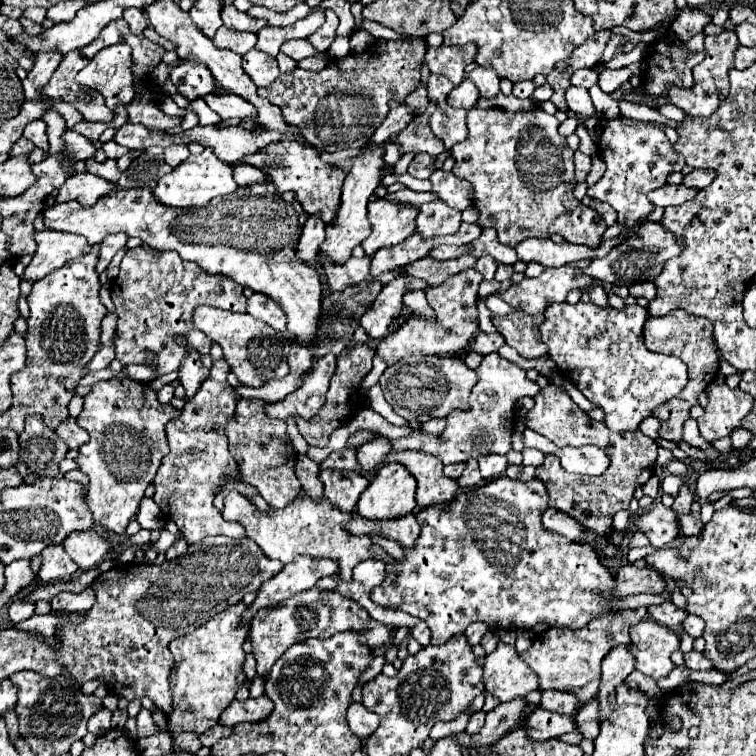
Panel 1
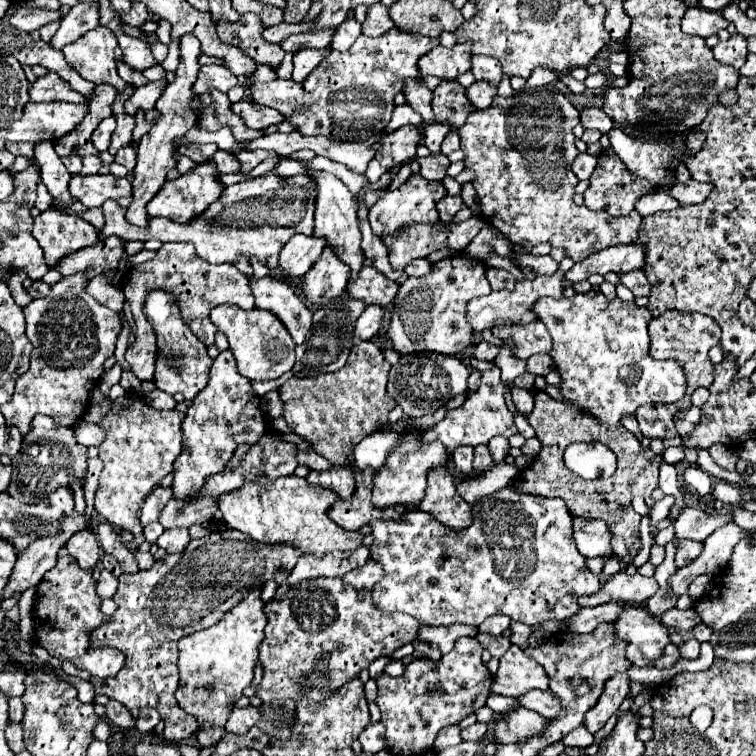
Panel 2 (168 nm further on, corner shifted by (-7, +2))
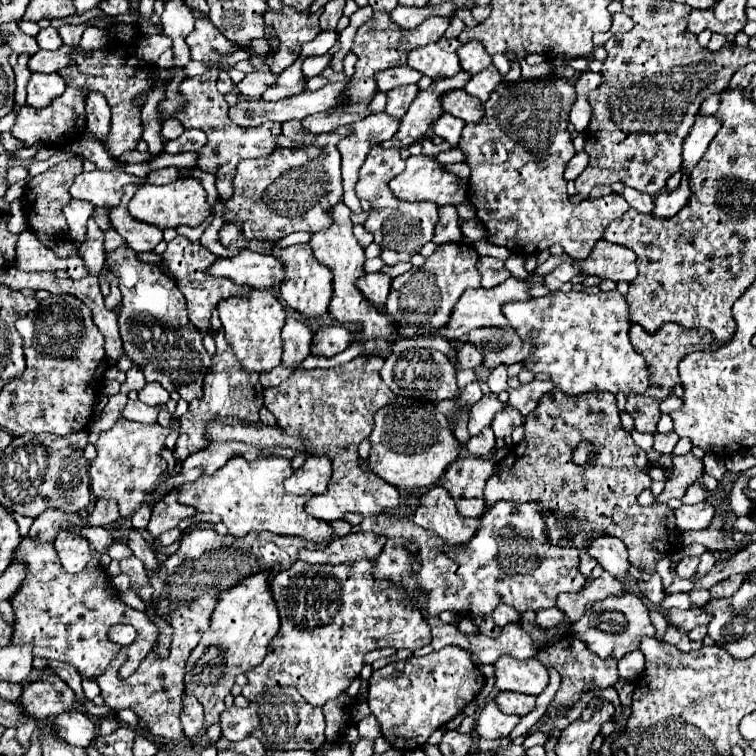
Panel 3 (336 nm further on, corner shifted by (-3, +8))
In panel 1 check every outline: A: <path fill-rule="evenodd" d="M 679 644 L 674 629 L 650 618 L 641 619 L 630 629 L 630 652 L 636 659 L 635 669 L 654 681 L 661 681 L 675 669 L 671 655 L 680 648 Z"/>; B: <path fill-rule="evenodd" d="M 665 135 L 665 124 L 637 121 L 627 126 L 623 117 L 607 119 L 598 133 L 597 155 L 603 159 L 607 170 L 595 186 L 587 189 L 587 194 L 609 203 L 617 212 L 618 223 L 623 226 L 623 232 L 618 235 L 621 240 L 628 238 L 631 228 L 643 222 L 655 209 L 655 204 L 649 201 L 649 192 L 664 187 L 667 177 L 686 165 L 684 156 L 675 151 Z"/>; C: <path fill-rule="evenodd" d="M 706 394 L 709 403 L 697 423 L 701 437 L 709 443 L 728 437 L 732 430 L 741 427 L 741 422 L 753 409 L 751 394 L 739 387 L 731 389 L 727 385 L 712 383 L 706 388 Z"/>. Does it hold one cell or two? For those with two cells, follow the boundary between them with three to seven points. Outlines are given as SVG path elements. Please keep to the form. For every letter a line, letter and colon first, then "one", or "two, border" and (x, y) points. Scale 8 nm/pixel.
A: one
B: one
C: one

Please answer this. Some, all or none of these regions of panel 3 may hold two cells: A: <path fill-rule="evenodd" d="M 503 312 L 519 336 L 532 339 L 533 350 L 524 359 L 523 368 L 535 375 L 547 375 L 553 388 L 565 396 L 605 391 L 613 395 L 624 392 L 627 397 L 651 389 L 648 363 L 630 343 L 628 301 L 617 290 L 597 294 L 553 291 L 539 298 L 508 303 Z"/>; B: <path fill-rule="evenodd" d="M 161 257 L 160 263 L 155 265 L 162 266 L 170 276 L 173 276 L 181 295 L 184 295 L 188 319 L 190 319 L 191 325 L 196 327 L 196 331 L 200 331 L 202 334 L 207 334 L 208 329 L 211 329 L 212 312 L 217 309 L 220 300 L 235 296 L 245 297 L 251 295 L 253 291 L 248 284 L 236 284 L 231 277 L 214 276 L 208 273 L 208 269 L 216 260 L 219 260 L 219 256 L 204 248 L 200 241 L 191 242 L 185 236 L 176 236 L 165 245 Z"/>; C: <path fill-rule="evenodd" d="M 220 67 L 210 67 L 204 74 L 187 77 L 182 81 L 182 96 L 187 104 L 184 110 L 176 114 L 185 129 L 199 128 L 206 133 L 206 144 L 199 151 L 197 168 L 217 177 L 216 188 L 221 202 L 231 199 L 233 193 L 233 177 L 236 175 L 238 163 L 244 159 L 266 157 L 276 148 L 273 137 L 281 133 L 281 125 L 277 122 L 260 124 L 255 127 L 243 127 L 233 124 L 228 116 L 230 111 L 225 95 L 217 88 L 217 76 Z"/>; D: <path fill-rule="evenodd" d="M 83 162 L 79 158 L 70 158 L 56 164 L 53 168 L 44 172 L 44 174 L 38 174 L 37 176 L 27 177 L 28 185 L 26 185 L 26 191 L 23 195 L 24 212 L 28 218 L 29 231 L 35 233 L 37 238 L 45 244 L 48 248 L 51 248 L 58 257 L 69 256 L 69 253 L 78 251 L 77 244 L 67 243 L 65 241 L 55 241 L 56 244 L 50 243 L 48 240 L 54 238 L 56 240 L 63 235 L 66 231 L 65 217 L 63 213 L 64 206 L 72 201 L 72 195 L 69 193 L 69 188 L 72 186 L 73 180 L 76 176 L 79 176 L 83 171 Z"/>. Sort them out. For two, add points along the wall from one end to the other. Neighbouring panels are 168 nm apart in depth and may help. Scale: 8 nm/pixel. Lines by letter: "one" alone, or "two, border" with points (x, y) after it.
A: one
B: one
C: one
D: one

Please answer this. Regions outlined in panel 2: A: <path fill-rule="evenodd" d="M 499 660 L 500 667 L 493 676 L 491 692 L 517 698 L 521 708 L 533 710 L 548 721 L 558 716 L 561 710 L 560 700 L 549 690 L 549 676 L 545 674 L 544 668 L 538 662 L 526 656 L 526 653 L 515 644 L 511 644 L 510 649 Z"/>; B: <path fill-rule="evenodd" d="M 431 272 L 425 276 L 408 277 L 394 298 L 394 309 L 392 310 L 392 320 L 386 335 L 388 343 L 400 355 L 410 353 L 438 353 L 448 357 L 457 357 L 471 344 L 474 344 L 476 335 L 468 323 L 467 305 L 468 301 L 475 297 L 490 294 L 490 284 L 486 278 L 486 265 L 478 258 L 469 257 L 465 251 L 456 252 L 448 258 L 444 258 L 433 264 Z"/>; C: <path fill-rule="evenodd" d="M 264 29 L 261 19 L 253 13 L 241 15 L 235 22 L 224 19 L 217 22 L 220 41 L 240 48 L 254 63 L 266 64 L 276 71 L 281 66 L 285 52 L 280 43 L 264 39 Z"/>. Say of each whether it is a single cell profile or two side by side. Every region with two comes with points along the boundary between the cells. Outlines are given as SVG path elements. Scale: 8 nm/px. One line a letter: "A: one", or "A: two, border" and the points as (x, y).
A: two, border (548, 689), (530, 689), (517, 698)
B: one
C: one

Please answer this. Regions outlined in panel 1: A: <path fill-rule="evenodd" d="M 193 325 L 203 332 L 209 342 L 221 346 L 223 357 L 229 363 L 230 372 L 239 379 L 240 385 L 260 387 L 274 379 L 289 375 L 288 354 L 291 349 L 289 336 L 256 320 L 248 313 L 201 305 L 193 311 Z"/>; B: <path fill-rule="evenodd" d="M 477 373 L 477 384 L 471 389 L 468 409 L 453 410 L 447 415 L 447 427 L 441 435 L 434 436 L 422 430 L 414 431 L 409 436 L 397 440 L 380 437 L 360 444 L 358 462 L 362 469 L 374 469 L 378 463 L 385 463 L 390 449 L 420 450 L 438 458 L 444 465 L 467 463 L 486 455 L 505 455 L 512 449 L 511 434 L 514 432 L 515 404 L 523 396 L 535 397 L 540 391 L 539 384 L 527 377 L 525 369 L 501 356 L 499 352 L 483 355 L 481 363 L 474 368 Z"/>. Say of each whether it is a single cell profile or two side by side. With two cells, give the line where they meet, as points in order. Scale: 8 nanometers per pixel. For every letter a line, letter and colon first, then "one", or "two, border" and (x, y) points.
A: one
B: one

